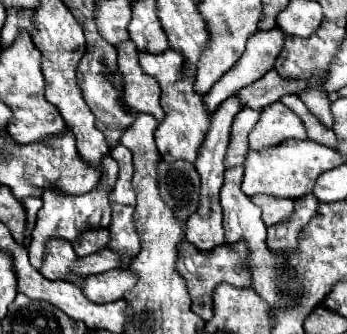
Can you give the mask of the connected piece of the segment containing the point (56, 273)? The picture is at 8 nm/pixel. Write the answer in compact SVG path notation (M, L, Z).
M50 238L44 250L44 262L40 266L40 274L48 280L68 280L74 282L76 286L82 284L82 278L72 274L72 264L76 262L76 254L72 250L72 244L66 242L64 238Z

